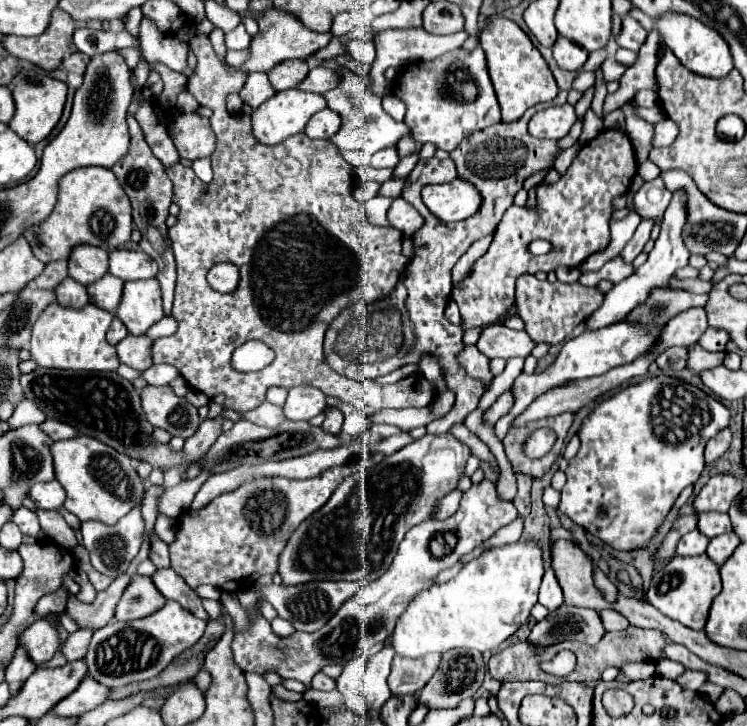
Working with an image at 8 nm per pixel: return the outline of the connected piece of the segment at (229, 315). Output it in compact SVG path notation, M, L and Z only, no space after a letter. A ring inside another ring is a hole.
M194 36L190 40L190 48L198 58L198 66L188 78L186 88L194 94L198 104L210 106L214 112L210 116L212 130L218 138L216 150L210 156L214 180L212 184L204 184L194 176L192 168L184 168L182 164L164 166L166 176L174 182L172 200L180 206L176 224L168 230L178 266L172 308L172 316L178 322L178 330L174 336L160 338L154 342L154 364L174 366L186 378L192 390L206 394L210 400L218 394L224 394L224 406L236 412L246 412L260 406L270 386L292 388L300 384L316 386L326 396L346 400L368 416L374 416L378 410L386 408L428 406L436 396L436 388L430 380L410 376L390 386L350 380L346 376L336 374L324 362L322 352L324 332L328 324L320 320L320 312L324 310L324 306L328 306L328 302L348 298L354 304L356 300L364 298L372 304L380 296L388 296L394 290L400 274L408 264L408 258L402 254L402 234L396 228L376 228L366 224L362 204L352 194L352 166L342 160L338 148L330 140L310 140L306 134L296 134L284 140L284 144L260 144L252 136L252 118L234 116L226 110L226 96L230 92L240 92L246 74L242 70L228 72L228 66L224 66L216 58L208 36ZM218 262L232 262L240 270L240 284L232 294L218 294L206 282L208 270ZM248 340L260 340L268 344L276 352L276 358L260 372L234 372L230 364L232 352Z

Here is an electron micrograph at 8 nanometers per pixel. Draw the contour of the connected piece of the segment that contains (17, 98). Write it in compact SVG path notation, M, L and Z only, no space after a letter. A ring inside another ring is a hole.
M32 68L32 70L22 70L14 80L14 102L16 102L16 114L10 120L10 128L22 136L26 142L30 144L38 144L40 140L44 140L52 128L58 124L62 110L64 110L64 102L66 102L66 84L60 80L50 78L46 72Z

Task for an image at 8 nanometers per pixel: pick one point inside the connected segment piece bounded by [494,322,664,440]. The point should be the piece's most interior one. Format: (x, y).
(592, 353)

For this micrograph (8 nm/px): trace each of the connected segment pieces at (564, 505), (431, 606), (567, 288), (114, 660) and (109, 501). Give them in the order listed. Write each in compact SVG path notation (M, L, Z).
M648 376L608 400L600 402L580 426L582 446L566 470L568 482L562 488L558 512L568 516L614 550L632 552L646 548L672 510L680 492L694 484L704 470L706 442L730 422L728 408L700 388L670 376Z
M516 542L484 552L480 558L464 564L452 580L416 594L396 622L396 654L422 658L430 652L440 654L458 646L480 652L496 650L528 620L538 600L542 576L542 550L536 542Z
M524 274L516 281L515 304L517 314L526 324L526 332L534 342L558 344L570 336L570 332L582 324L596 308L600 308L604 296L596 292L596 288L586 288L578 282L564 284L548 280L541 281L534 275Z
M168 600L152 616L132 622L110 622L96 630L88 648L88 674L106 688L118 688L136 680L148 680L160 674L172 658L192 648L204 634L206 622Z
M88 436L54 442L52 456L56 480L66 490L64 506L78 516L80 522L100 520L102 524L116 524L116 520L126 516L132 508L142 506L144 484L128 456L116 454L110 446Z

